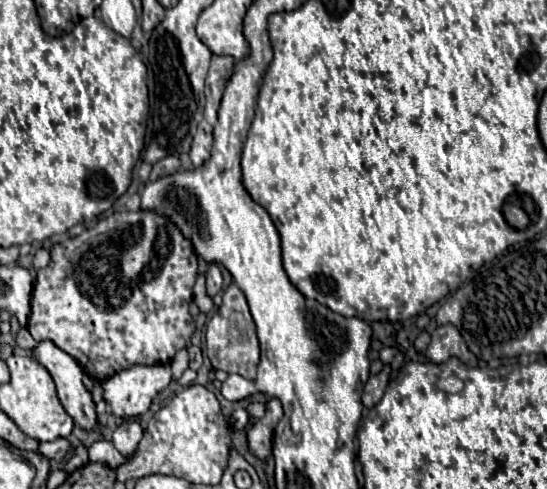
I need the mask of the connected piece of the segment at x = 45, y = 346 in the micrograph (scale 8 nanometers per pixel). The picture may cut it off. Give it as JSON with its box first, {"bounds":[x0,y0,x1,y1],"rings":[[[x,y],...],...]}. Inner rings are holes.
{"bounds":[32,340,96,428],"rings":[[[50,340],[38,342],[32,348],[32,352],[34,358],[50,372],[64,410],[74,418],[74,422],[80,428],[94,428],[96,406],[92,402],[92,394],[82,384],[80,364],[74,358],[70,358],[70,354],[54,346],[54,342]]]}

